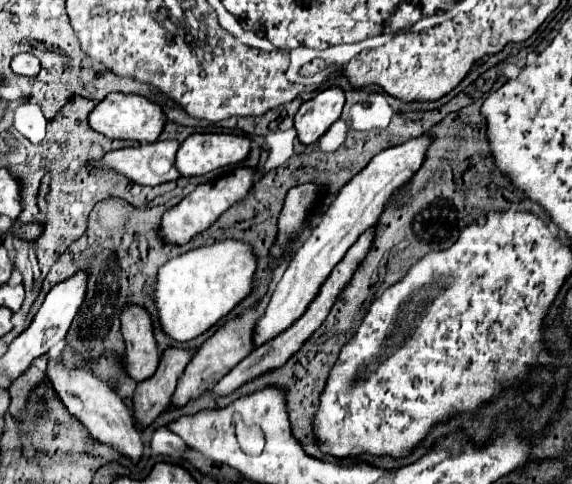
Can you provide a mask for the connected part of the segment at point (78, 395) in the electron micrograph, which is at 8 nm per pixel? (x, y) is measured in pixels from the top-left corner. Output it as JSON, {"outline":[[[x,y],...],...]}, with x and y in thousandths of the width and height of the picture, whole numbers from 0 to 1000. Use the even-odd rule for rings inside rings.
{"outline":[[[94,736],[84,744],[80,773],[87,777],[87,785],[94,793],[94,806],[101,810],[101,818],[108,822],[108,831],[115,835],[122,855],[129,855],[154,884],[154,893],[168,909],[206,926],[213,938],[220,938],[234,955],[245,950],[245,942],[248,942],[248,909],[245,909],[245,901],[241,901],[241,893],[234,884],[231,855],[220,843],[220,835],[213,831],[213,822],[196,802],[189,802],[182,789],[175,789],[171,781],[164,781],[161,773],[154,773],[147,764],[112,760],[105,752],[105,744],[94,740]]]}

